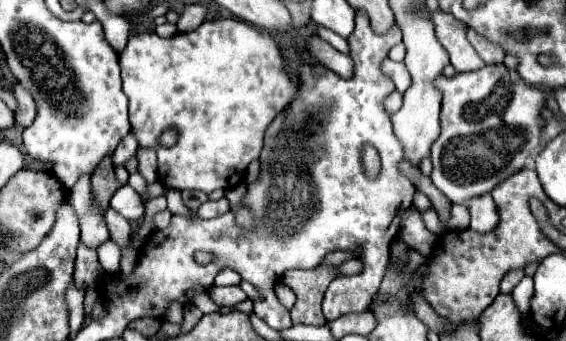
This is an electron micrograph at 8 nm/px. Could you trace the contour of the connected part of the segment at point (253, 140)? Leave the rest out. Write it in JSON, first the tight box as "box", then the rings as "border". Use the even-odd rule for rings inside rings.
{"box":[120,19,300,193],"border":[[[214,19],[214,21],[204,21],[198,29],[190,31],[190,33],[176,33],[174,37],[162,39],[156,33],[138,33],[134,37],[128,39],[126,49],[120,53],[120,69],[122,69],[122,91],[128,97],[128,111],[130,111],[130,123],[132,129],[136,133],[138,145],[140,147],[150,147],[156,149],[158,153],[158,179],[164,187],[170,189],[196,189],[196,191],[204,191],[204,193],[212,193],[216,189],[232,189],[238,183],[242,183],[246,167],[256,161],[260,157],[260,151],[264,147],[264,133],[268,129],[268,125],[276,119],[278,113],[282,113],[298,95],[300,85],[298,81],[286,71],[284,65],[284,57],[280,53],[280,47],[276,45],[276,41],[268,35],[268,33],[260,33],[258,29],[254,29],[252,25],[238,21],[238,19]],[[166,127],[176,127],[180,131],[178,143],[170,149],[160,147],[158,145],[158,135],[166,129]]]}

